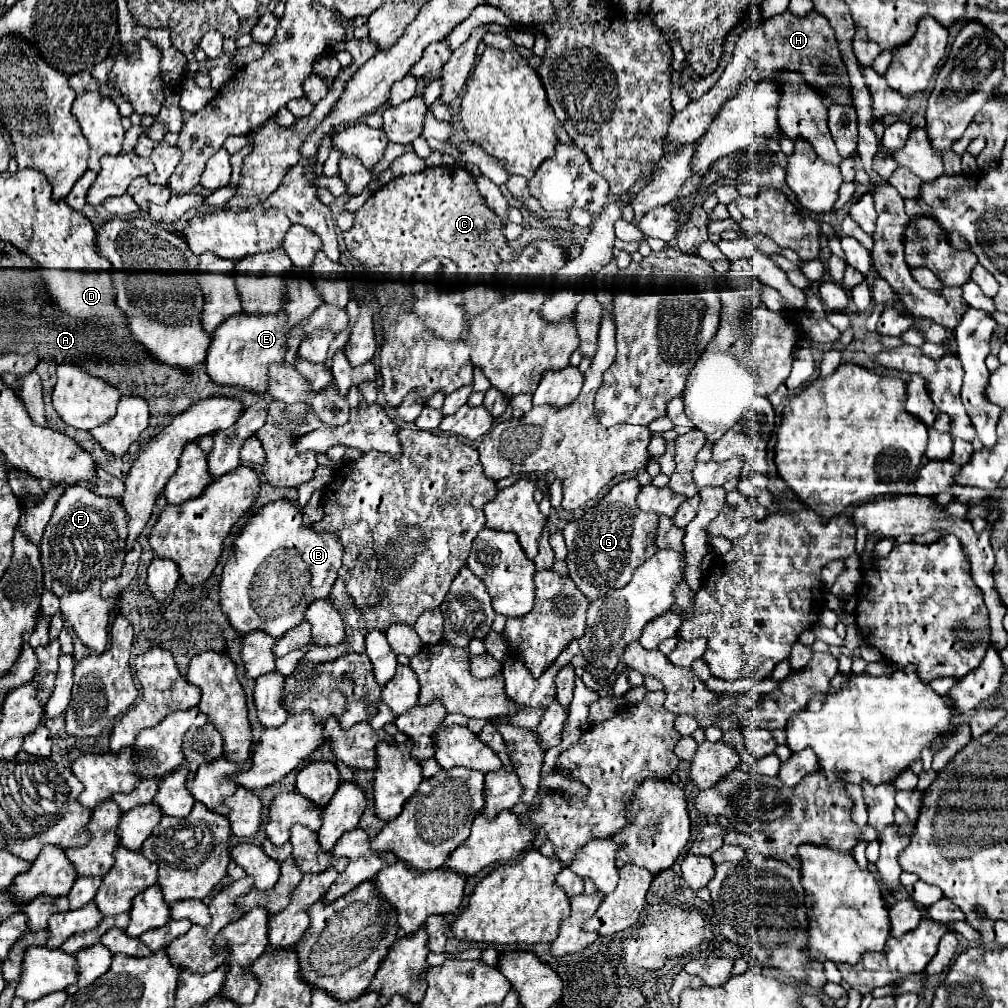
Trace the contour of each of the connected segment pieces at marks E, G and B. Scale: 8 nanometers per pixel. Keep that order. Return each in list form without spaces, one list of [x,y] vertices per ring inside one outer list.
[[[239,312],[227,318],[213,334],[207,352],[207,374],[217,384],[241,386],[249,392],[263,394],[269,386],[269,366],[283,364],[287,354],[287,316],[279,314],[247,314]]]
[[[627,478],[613,486],[579,520],[563,528],[565,544],[569,550],[569,576],[589,600],[597,600],[605,596],[609,590],[623,588],[631,580],[633,570],[657,552],[655,536],[659,516],[639,510],[639,506],[635,504],[635,496],[639,490],[639,482],[635,478]]]
[[[277,500],[263,508],[259,508],[243,532],[235,540],[233,562],[227,562],[221,578],[221,610],[233,624],[233,628],[241,634],[249,634],[253,630],[263,630],[275,638],[281,638],[289,628],[305,622],[305,610],[317,598],[327,598],[331,594],[331,586],[337,578],[337,570],[341,568],[343,546],[333,532],[317,532],[313,526],[303,524],[303,510],[299,510],[297,500]]]

